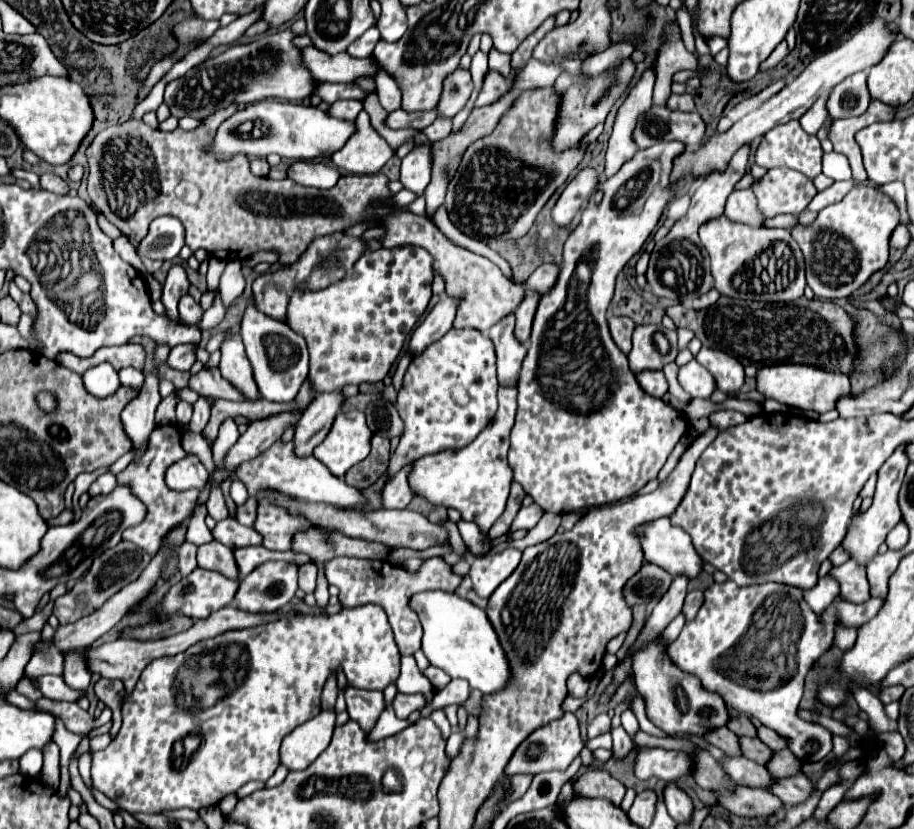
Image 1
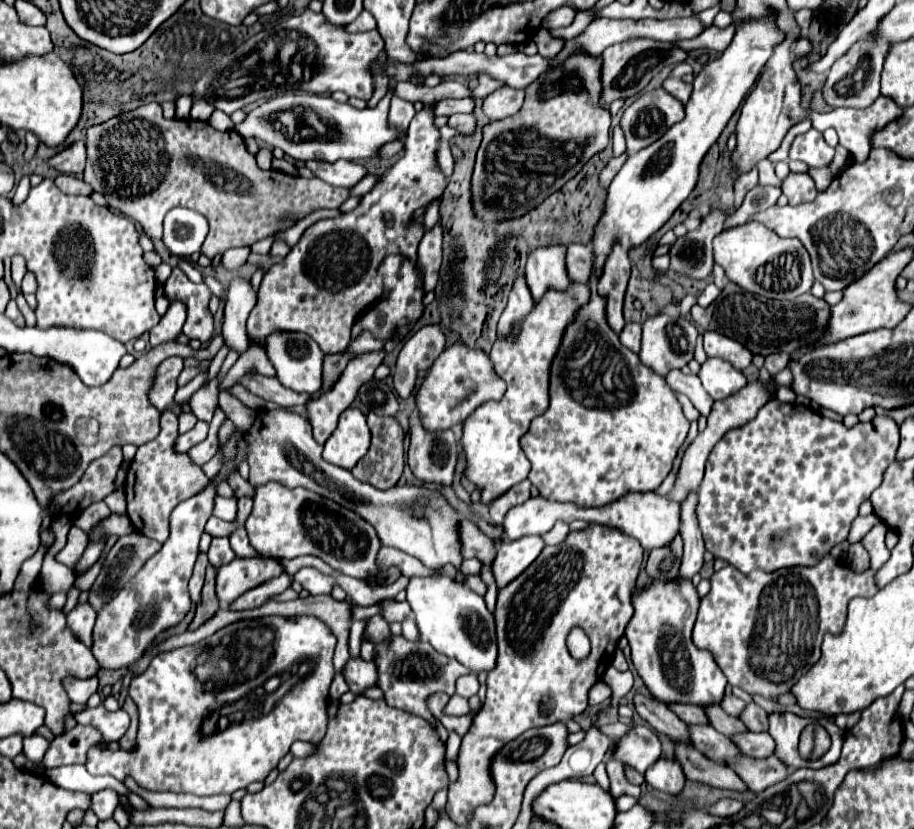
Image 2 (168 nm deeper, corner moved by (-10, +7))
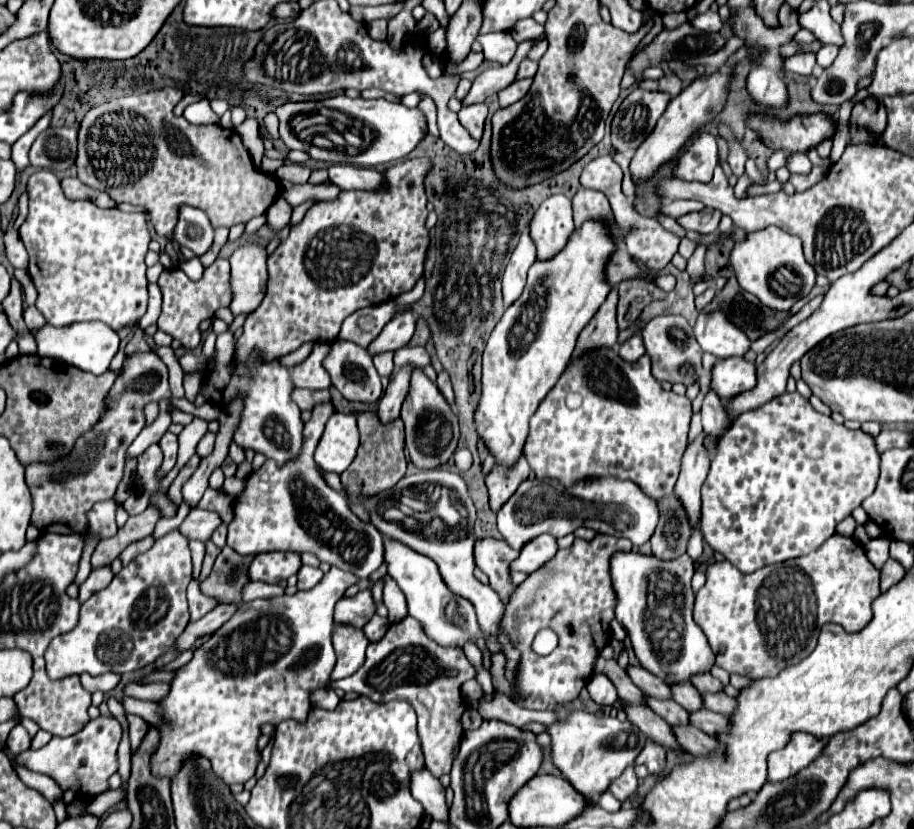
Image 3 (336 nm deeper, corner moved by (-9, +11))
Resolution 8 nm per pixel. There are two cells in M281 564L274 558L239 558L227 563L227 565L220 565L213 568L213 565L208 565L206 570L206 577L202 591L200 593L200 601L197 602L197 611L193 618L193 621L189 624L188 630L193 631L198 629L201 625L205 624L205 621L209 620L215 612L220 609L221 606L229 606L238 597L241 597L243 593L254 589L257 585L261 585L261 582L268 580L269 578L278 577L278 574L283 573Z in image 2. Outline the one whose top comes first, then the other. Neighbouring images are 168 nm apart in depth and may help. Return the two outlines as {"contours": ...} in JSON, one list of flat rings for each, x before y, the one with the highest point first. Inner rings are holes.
{"contours":[[[239,558,216,567,214,589,221,606,229,606,243,593,254,589,269,578,283,573,281,564,274,558]],[[209,564,200,593,200,601,196,603,197,611,194,615,195,618,193,618,193,621,188,626,190,631,198,629,201,625,205,624,205,621,209,620,221,607,214,589,214,574,215,568]]]}

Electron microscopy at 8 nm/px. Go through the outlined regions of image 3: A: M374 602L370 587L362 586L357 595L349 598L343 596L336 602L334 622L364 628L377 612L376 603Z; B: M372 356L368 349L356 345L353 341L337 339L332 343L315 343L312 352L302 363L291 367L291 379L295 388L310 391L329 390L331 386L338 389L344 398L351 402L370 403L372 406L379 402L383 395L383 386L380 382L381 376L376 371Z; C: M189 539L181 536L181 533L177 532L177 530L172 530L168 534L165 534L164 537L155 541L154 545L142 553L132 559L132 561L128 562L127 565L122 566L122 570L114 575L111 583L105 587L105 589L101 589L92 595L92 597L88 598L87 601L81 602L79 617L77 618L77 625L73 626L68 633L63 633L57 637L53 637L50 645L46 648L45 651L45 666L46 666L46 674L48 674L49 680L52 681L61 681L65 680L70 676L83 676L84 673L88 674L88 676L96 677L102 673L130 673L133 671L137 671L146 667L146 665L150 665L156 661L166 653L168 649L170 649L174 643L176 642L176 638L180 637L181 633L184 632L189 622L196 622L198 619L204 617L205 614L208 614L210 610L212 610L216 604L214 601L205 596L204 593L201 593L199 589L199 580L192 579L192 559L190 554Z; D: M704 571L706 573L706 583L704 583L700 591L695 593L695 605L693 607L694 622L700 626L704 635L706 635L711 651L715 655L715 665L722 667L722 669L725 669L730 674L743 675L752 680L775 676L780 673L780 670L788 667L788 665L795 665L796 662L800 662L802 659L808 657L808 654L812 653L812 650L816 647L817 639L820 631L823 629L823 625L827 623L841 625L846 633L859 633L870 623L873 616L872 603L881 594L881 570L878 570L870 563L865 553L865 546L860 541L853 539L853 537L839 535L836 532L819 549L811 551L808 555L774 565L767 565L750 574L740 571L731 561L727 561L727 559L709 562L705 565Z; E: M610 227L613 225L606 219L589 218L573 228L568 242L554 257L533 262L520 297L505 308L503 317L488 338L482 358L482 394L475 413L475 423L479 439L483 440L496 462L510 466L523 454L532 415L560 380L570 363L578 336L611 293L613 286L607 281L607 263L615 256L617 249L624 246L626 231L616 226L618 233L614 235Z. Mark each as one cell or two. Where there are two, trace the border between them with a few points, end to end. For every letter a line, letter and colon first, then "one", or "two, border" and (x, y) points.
A: one
B: two, border (329, 344), (327, 353), (322, 361), (322, 367), (327, 372), (331, 385)
C: two, border (192, 579), (186, 587), (189, 621)
D: one
E: one

